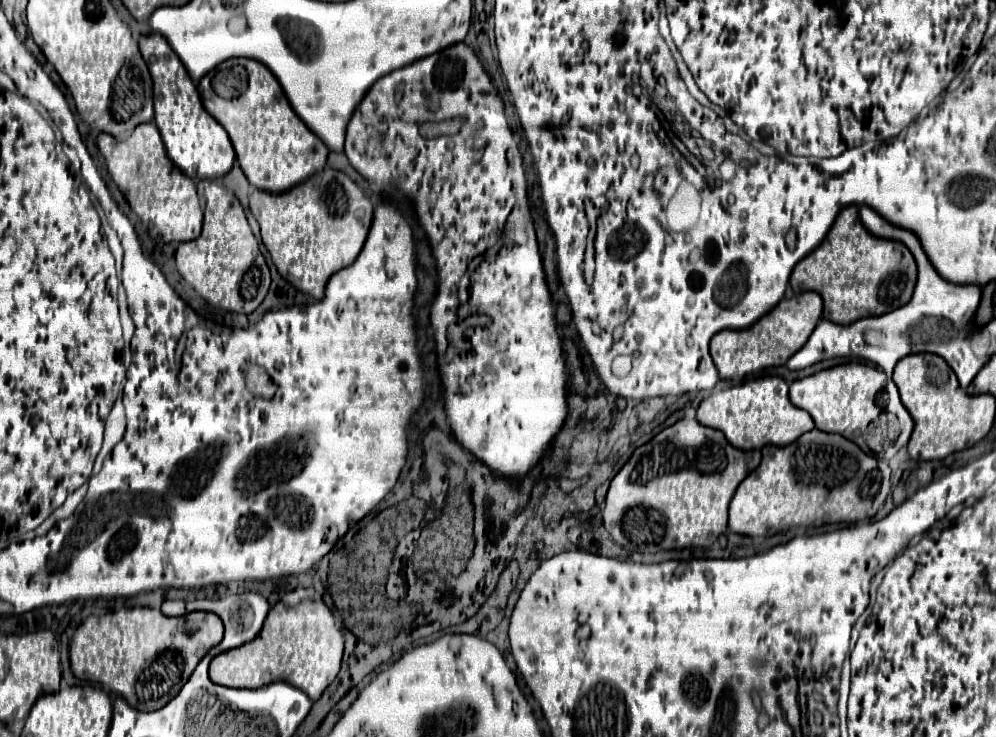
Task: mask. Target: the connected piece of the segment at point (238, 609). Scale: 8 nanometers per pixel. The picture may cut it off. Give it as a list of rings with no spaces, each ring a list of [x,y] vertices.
[[[246,591],[246,593],[240,593],[240,595],[228,595],[224,599],[194,599],[194,601],[164,601],[162,603],[162,613],[164,615],[184,615],[184,613],[190,613],[190,611],[212,611],[216,613],[222,621],[224,621],[224,627],[226,627],[226,633],[224,633],[224,639],[220,641],[220,645],[216,645],[212,651],[228,651],[232,647],[238,647],[238,645],[244,645],[246,641],[252,641],[260,629],[262,629],[262,623],[268,615],[268,601],[266,597],[262,597],[260,593],[252,593],[252,591]]]

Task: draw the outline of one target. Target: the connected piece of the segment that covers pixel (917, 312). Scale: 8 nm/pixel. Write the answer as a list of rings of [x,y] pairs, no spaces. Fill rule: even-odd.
[[[862,205],[860,219],[862,219],[864,227],[868,227],[872,231],[872,235],[880,235],[884,239],[902,239],[902,243],[912,251],[912,255],[918,263],[918,283],[916,283],[914,295],[908,305],[904,305],[892,313],[886,313],[880,317],[858,319],[852,325],[838,325],[828,319],[820,319],[820,323],[816,325],[814,333],[810,335],[806,345],[788,359],[786,367],[792,371],[810,367],[822,359],[860,357],[870,363],[876,363],[880,369],[884,369],[888,375],[892,375],[894,365],[902,357],[906,357],[910,353],[936,353],[936,343],[940,343],[940,339],[956,339],[956,335],[960,335],[960,319],[964,319],[964,331],[968,331],[968,327],[974,327],[974,313],[980,303],[980,285],[956,285],[956,283],[942,279],[938,275],[938,271],[934,269],[934,265],[930,263],[930,259],[926,257],[920,239],[912,231],[888,223],[872,207]],[[942,321],[952,323],[952,329],[948,329],[950,331],[948,337],[938,335],[938,333],[946,333],[946,329],[932,329],[934,325],[938,325]]]

